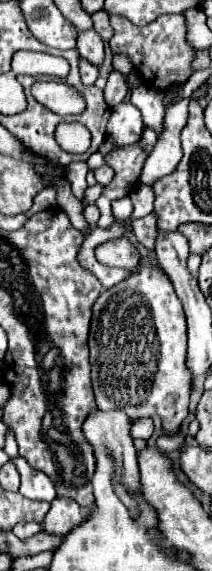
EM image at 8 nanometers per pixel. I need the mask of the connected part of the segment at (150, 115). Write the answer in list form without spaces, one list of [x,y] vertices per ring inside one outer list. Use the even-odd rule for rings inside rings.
[[[137,86],[131,90],[131,102],[141,110],[143,122],[151,124],[151,128],[163,126],[163,114],[165,114],[163,96],[165,92],[153,86]]]

